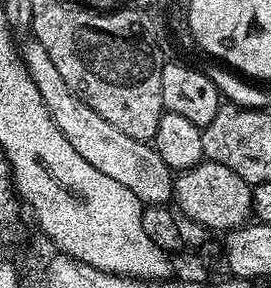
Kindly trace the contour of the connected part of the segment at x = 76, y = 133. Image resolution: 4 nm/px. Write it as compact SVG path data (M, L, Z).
M33 38L27 39L26 45L20 48L20 61L26 68L26 73L36 82L36 90L40 90L40 98L44 106L48 106L48 114L52 114L52 122L68 138L68 143L84 162L96 166L108 178L123 184L127 190L132 190L136 198L143 206L147 204L169 205L174 198L175 173L160 158L160 154L154 149L153 143L132 138L132 134L124 134L124 130L116 130L112 122L100 118L92 106L88 106L77 94L64 82L63 76L56 71L56 65L52 58L48 58L48 50L40 46L40 42Z

